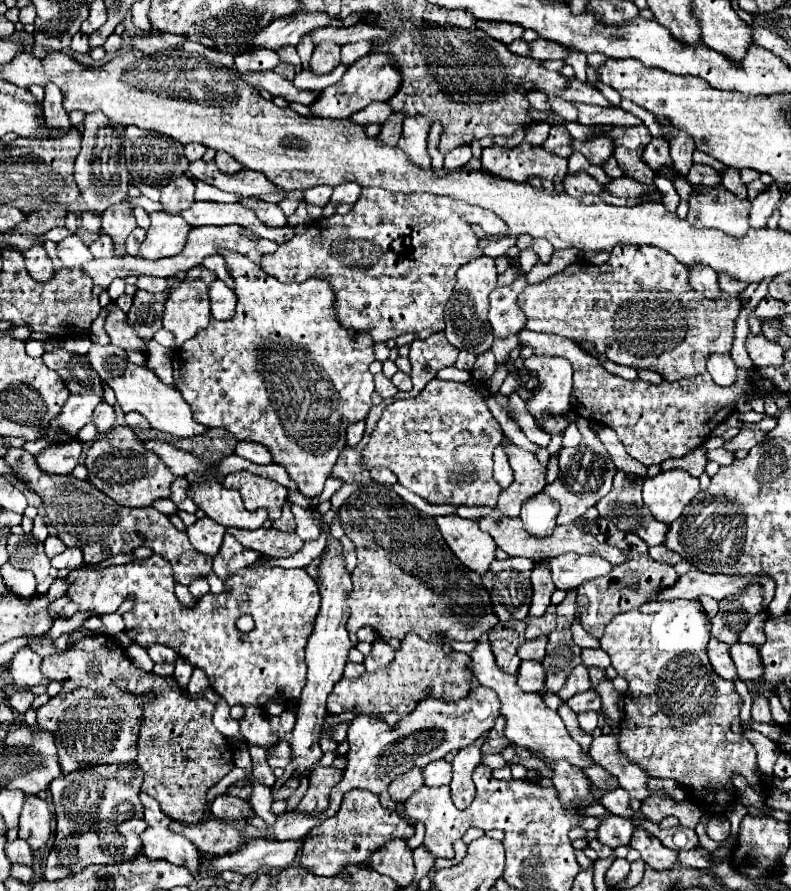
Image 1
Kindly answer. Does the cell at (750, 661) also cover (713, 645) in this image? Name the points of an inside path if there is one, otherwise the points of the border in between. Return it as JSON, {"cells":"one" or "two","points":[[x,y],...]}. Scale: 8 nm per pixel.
{"cells":"two","points":[[730,645],[729,653],[732,662],[736,667],[737,678]]}

